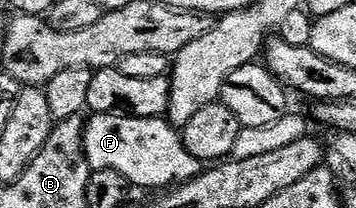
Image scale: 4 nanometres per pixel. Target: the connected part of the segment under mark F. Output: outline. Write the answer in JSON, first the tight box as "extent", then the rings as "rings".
{"extent":[84,113,202,191],"rings":[[[92,113],[84,126],[84,146],[86,159],[93,169],[109,169],[118,171],[128,180],[129,186],[140,189],[156,189],[164,191],[177,183],[194,179],[202,172],[202,163],[190,155],[184,146],[184,138],[177,126],[168,124],[164,117],[133,117],[122,113]]]}

